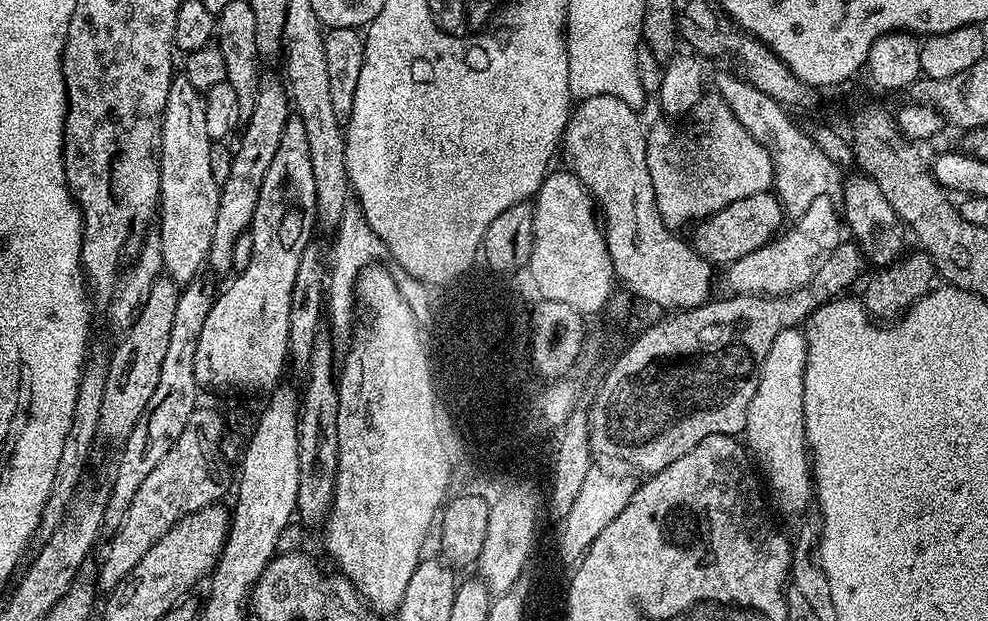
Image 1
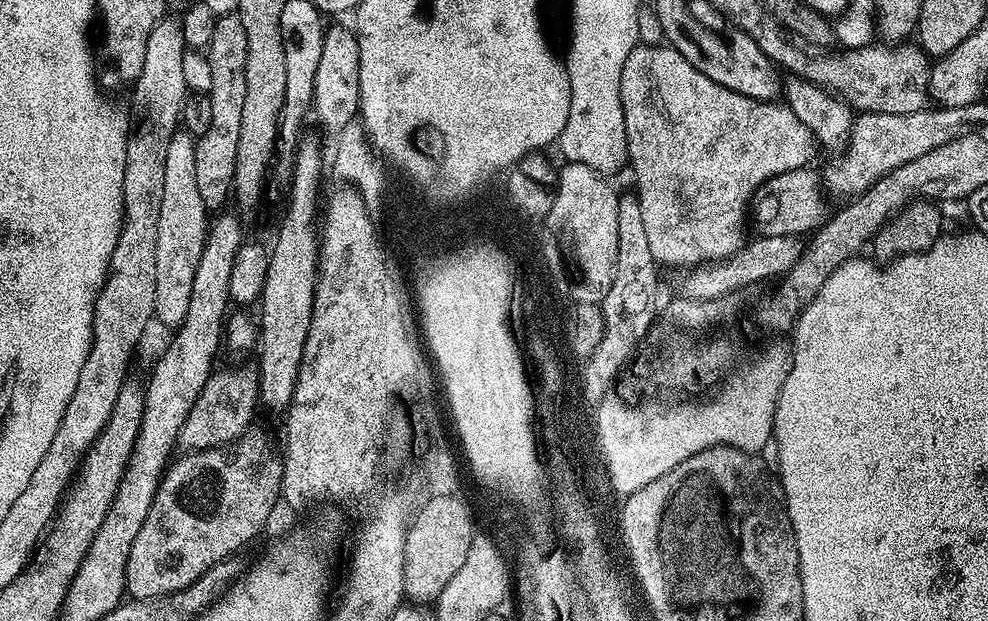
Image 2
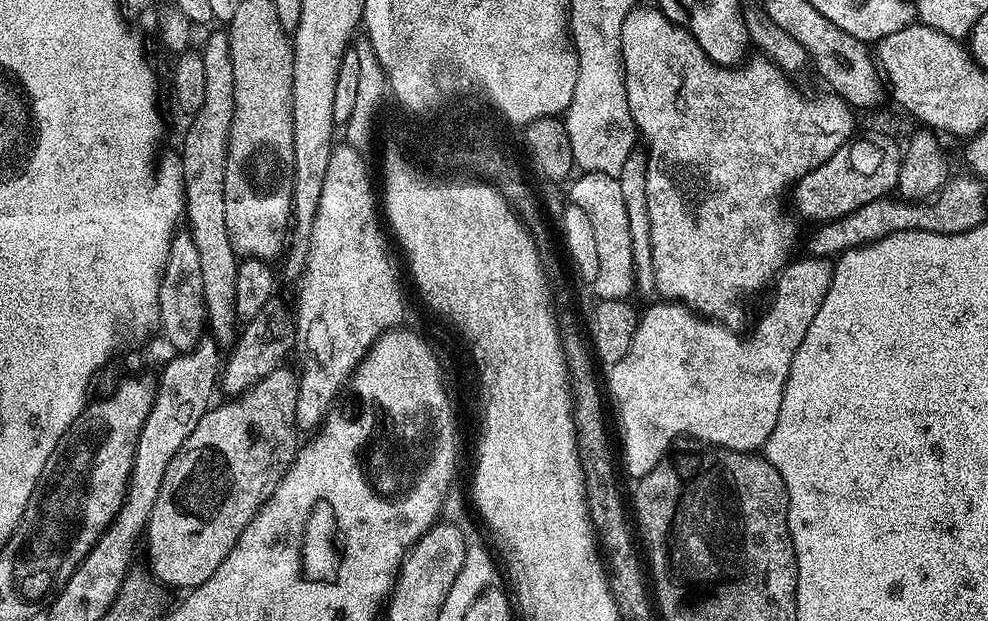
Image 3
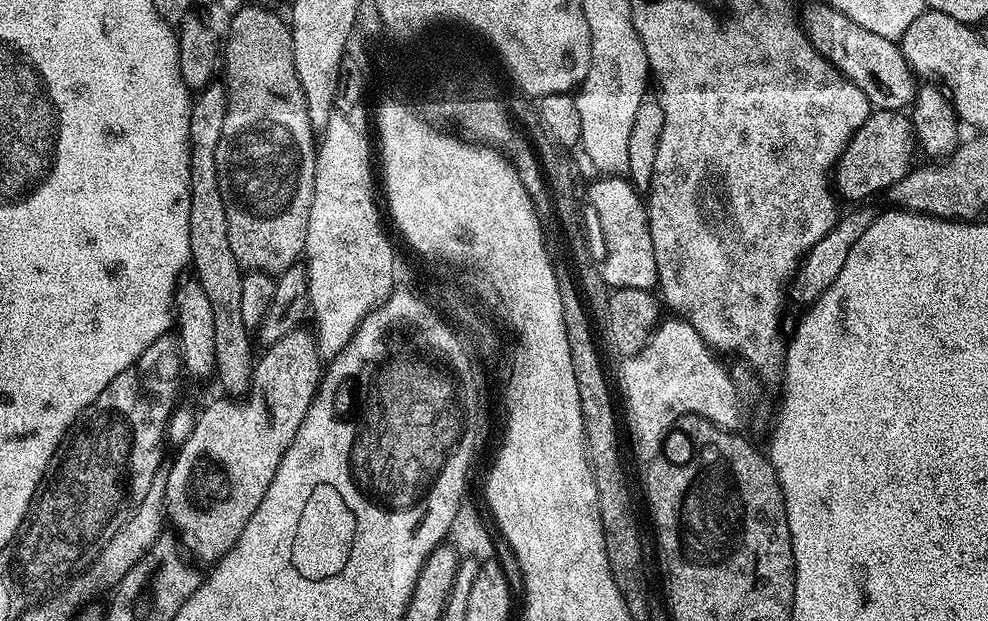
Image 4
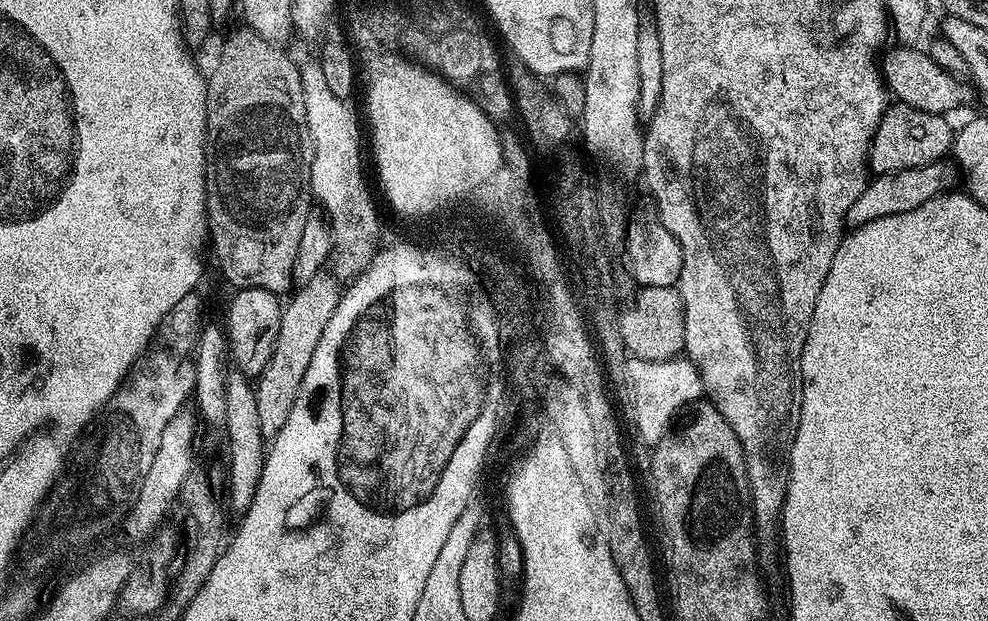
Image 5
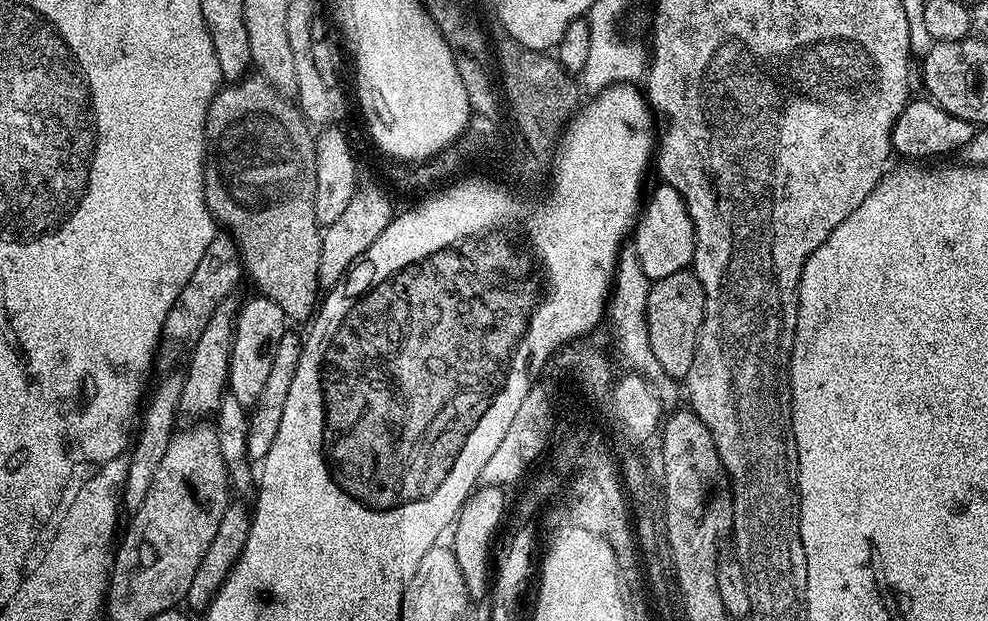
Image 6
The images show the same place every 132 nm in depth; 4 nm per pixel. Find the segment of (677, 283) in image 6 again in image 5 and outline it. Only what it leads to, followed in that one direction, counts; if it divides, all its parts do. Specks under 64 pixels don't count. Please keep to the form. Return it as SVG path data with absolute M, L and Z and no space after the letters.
M676 286L641 287L636 301L620 314L622 342L626 342L629 357L638 360L675 360L684 352L686 322L684 303Z

